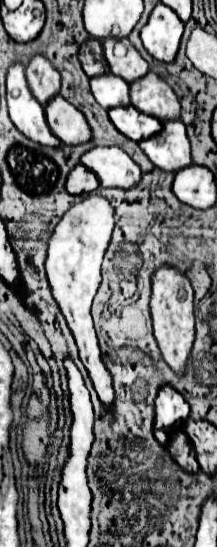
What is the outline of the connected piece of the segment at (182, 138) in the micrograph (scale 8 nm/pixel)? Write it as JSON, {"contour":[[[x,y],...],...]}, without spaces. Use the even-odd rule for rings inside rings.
{"contour":[[[166,120],[158,134],[138,144],[150,158],[150,162],[160,170],[176,172],[178,168],[186,168],[192,164],[190,142],[182,120]]]}

